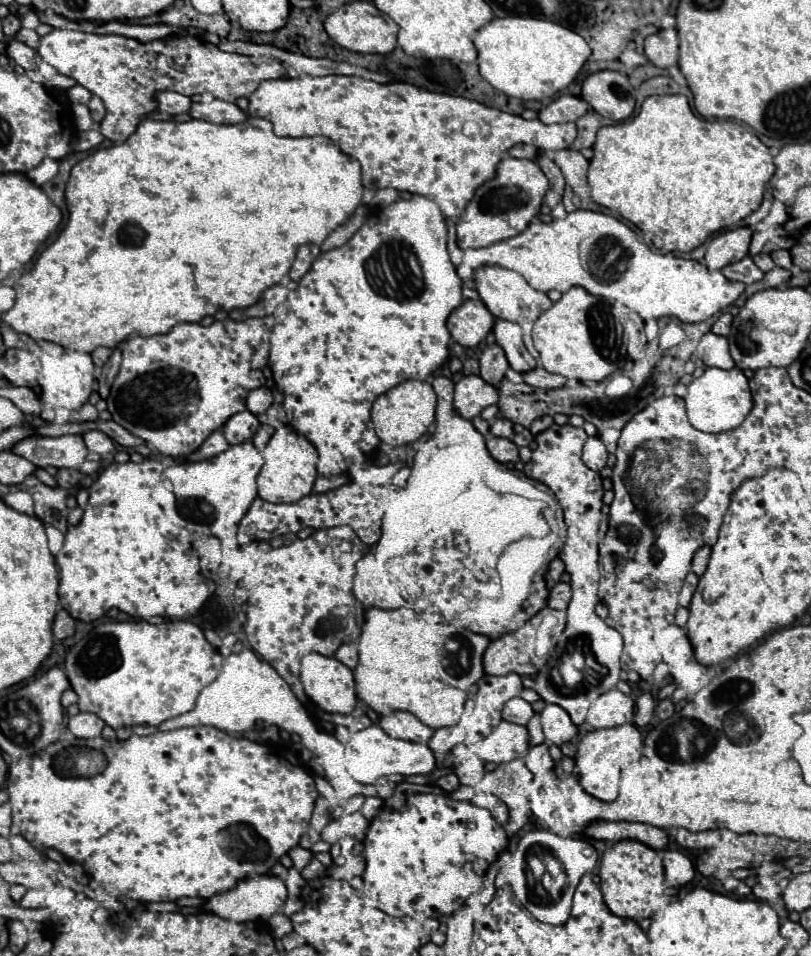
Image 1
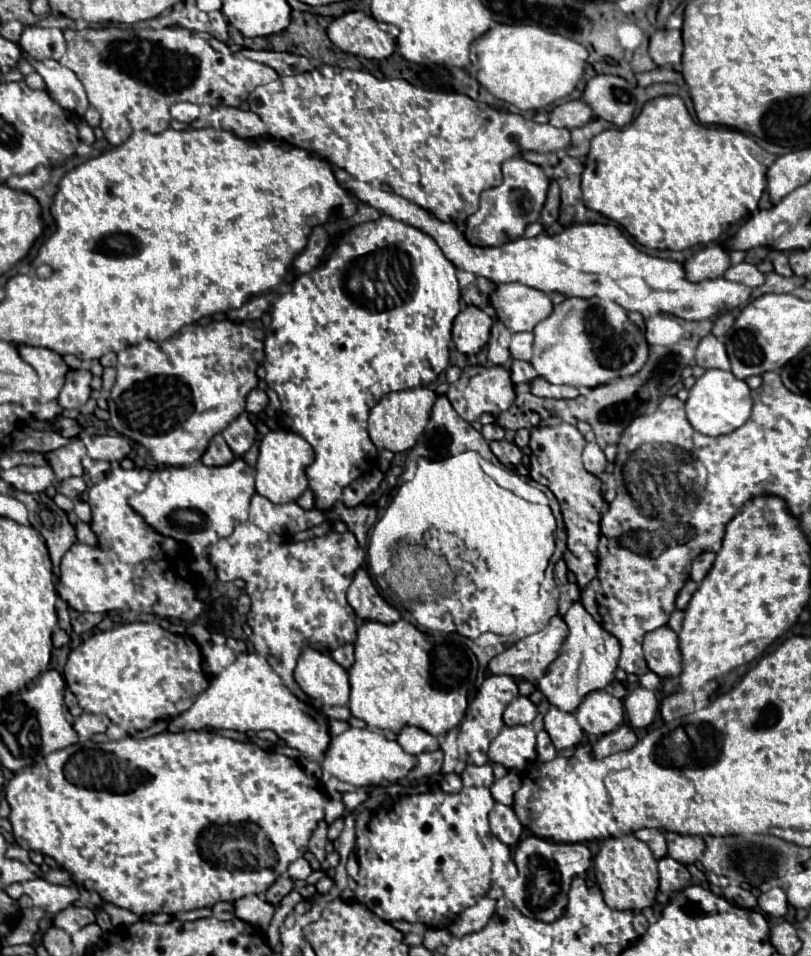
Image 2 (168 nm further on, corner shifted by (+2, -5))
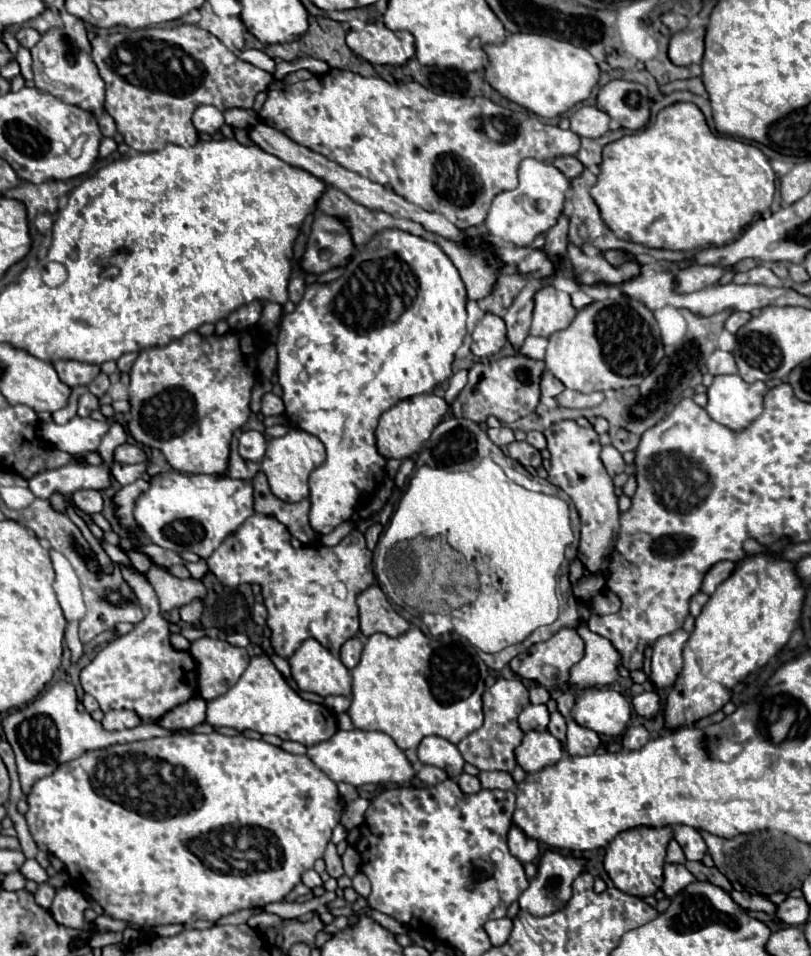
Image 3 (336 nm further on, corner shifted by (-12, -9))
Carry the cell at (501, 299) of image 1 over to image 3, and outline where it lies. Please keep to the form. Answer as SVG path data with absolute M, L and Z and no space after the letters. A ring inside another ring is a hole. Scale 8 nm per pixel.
M545 286L535 294L535 310L531 322L531 336L549 338L553 332L567 328L577 310L571 304L571 296L567 292L559 292L553 286Z

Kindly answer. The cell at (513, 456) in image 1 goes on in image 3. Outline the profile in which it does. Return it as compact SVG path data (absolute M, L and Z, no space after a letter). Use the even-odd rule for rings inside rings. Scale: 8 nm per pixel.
M511 442L507 448L505 448L505 452L507 452L507 456L511 456L513 460L517 460L517 462L521 462L525 468L527 466L541 466L541 454L539 454L539 450L535 450L531 444L527 444L527 442Z

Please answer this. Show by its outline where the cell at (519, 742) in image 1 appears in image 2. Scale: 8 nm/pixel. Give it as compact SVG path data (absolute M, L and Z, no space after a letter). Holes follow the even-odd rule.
M503 726L489 748L489 762L509 770L523 772L535 758L535 732L531 726Z

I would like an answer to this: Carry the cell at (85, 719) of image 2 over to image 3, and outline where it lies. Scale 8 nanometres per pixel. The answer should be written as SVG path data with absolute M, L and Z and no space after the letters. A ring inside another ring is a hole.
M113 710L107 712L103 718L105 730L123 730L123 728L135 728L141 724L141 718L133 710Z

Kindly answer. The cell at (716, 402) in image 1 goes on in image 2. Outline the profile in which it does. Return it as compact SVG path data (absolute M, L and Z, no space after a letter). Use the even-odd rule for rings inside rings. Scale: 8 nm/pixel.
M717 368L705 370L705 374L697 378L685 402L685 410L691 426L705 436L723 436L741 428L751 416L751 406L753 406L753 398L749 386L743 380L737 380L731 372Z

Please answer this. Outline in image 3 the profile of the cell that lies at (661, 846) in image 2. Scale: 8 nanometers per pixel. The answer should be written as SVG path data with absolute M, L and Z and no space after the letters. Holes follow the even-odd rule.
M675 840L669 842L669 846L667 846L667 858L665 858L665 860L667 860L667 862L673 862L673 864L685 864L685 862L687 862L681 846L679 846Z

